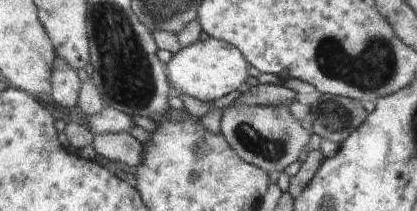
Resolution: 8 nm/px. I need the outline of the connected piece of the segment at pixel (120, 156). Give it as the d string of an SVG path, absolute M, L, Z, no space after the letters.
M128 132L97 135L93 146L102 157L109 158L114 162L124 162L134 168L138 168L138 164L142 160L142 150L145 150L142 148L143 144Z

